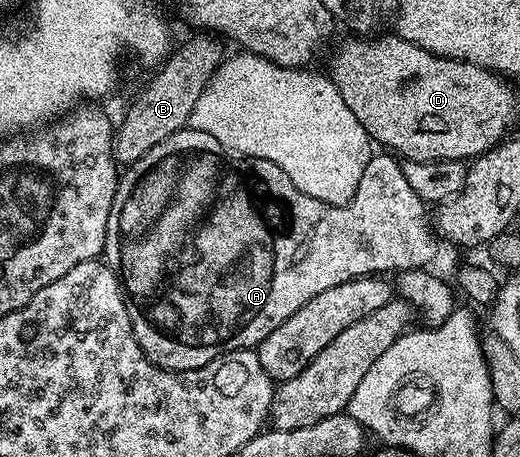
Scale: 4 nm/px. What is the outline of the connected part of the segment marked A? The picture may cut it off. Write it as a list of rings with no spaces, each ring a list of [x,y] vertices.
[[[185,129],[166,137],[154,149],[150,149],[136,163],[127,168],[128,171],[119,176],[114,201],[108,218],[106,241],[104,242],[103,262],[119,278],[120,290],[124,293],[126,309],[130,313],[130,321],[134,329],[134,337],[142,349],[142,353],[156,367],[167,371],[193,371],[210,361],[214,361],[226,351],[242,351],[259,347],[290,313],[298,313],[310,297],[318,297],[318,293],[326,293],[326,289],[334,289],[334,285],[342,285],[351,279],[361,279],[364,275],[375,276],[377,273],[393,271],[415,271],[429,266],[428,262],[436,255],[437,236],[430,222],[430,211],[424,200],[410,189],[410,181],[406,181],[401,160],[392,153],[373,154],[372,160],[366,165],[366,173],[362,173],[362,181],[358,181],[358,189],[348,203],[335,207],[326,201],[318,201],[306,193],[302,193],[274,165],[274,161],[266,161],[249,155],[233,155],[210,133]]]

